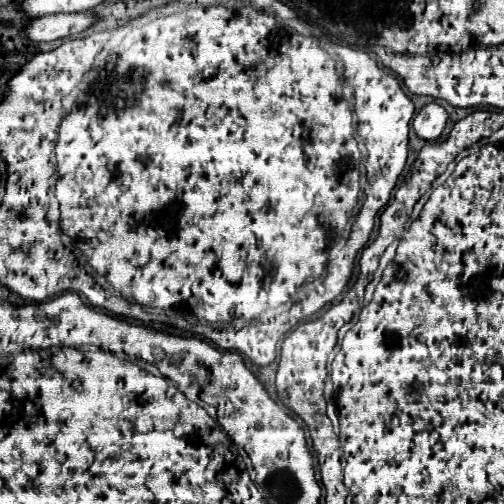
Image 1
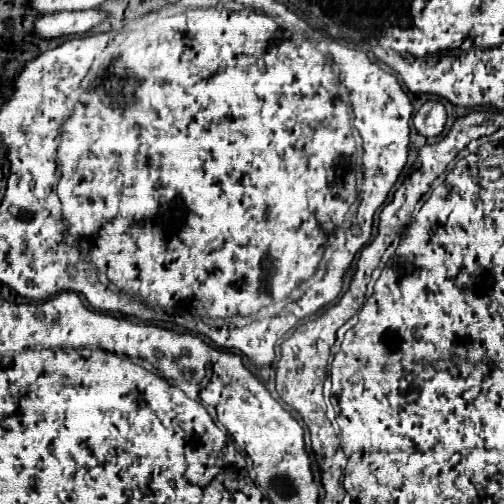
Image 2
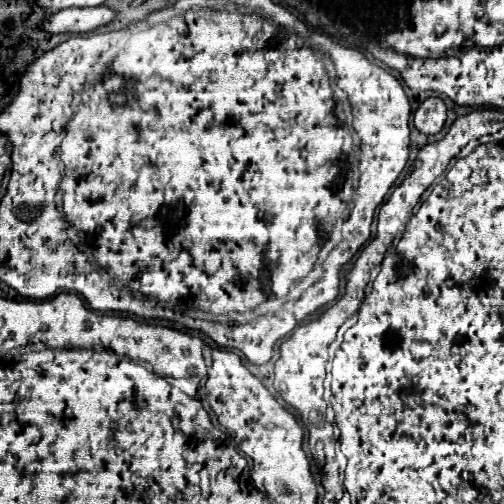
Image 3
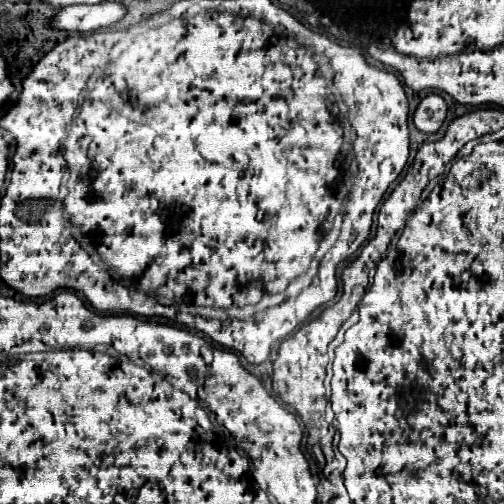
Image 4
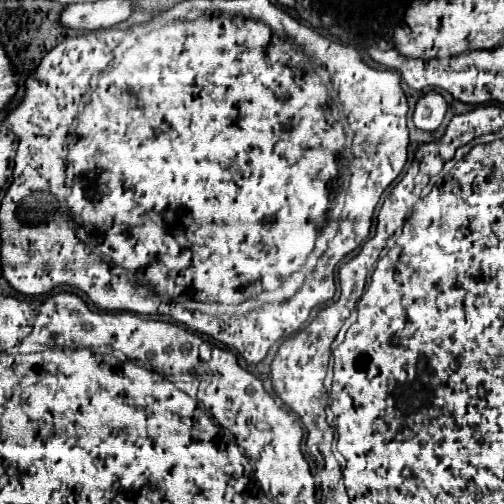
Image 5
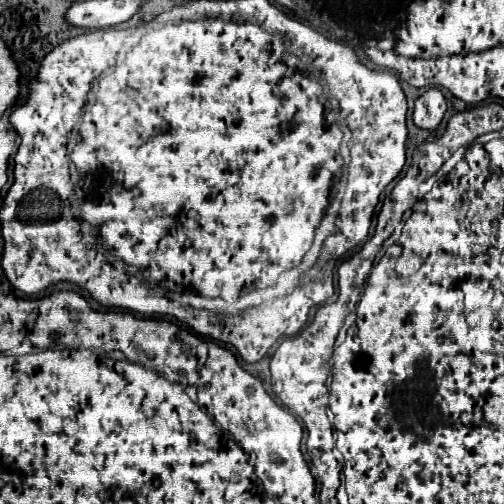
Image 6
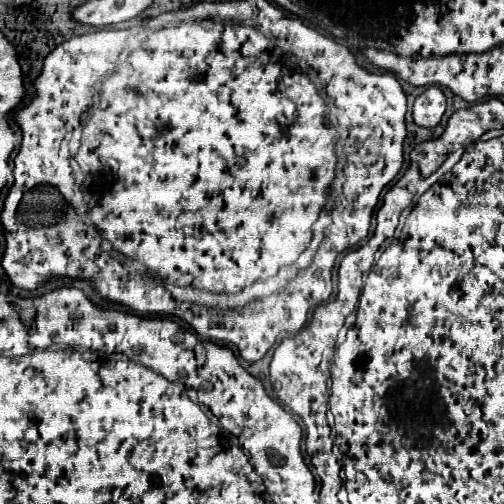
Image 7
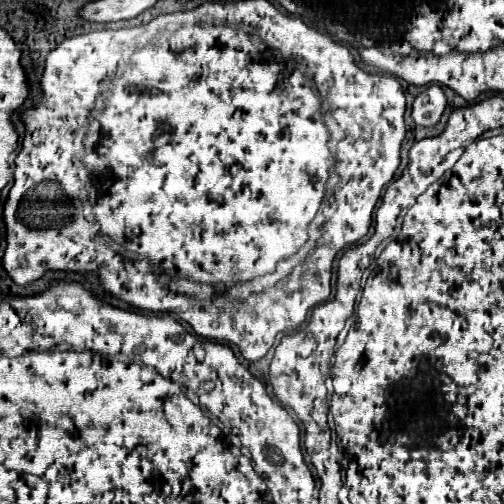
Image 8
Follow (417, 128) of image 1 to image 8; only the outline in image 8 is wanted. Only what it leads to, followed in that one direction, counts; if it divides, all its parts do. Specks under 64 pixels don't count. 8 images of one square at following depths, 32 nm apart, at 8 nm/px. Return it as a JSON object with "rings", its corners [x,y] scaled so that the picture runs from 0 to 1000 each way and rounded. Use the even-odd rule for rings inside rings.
{"rings":[[[857,167],[825,190],[817,210],[817,234],[829,250],[861,250],[877,234],[881,214],[885,214],[885,190],[873,171]]]}

